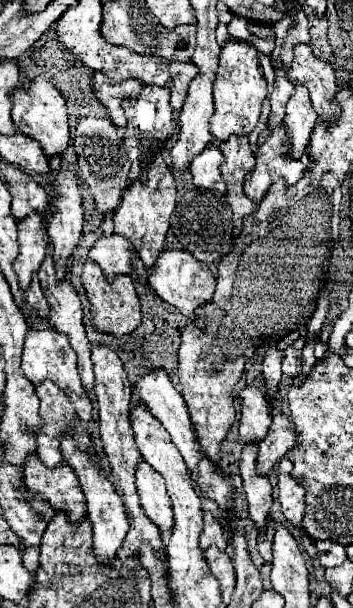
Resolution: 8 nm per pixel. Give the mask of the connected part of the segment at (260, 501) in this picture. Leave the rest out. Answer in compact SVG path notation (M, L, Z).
M250 443L244 447L240 457L240 475L244 481L244 495L248 501L248 515L260 533L266 531L268 511L272 507L272 485L268 477L256 473L258 445Z

